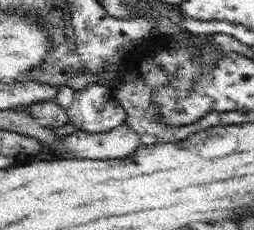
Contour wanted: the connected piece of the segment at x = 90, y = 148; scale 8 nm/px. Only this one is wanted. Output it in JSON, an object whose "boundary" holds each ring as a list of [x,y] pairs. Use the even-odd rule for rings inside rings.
{"boundary":[[[126,122],[101,133],[78,130],[61,139],[67,152],[75,152],[83,159],[127,158],[140,144],[139,135]]]}

